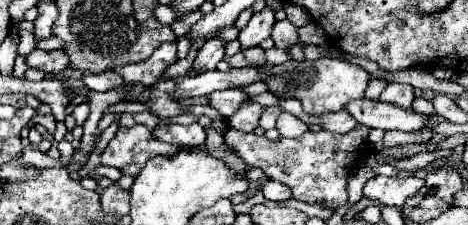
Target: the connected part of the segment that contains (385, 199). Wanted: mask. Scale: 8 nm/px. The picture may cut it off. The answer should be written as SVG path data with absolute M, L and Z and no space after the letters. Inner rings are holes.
M377 175L371 177L365 187L363 187L363 197L367 199L375 199L383 205L393 205L393 207L401 207L405 203L405 199L409 199L409 195L413 195L413 191L423 187L423 179L419 177L385 177L385 175Z

